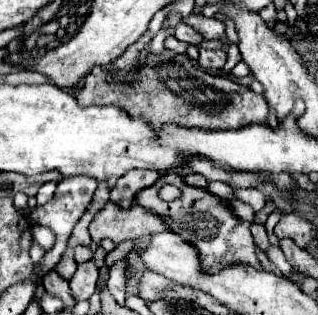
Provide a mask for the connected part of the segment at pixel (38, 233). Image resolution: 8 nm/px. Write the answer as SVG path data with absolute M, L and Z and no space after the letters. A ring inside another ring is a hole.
M34 226L34 240L44 248L44 250L50 250L56 242L56 234L46 228L46 226Z

